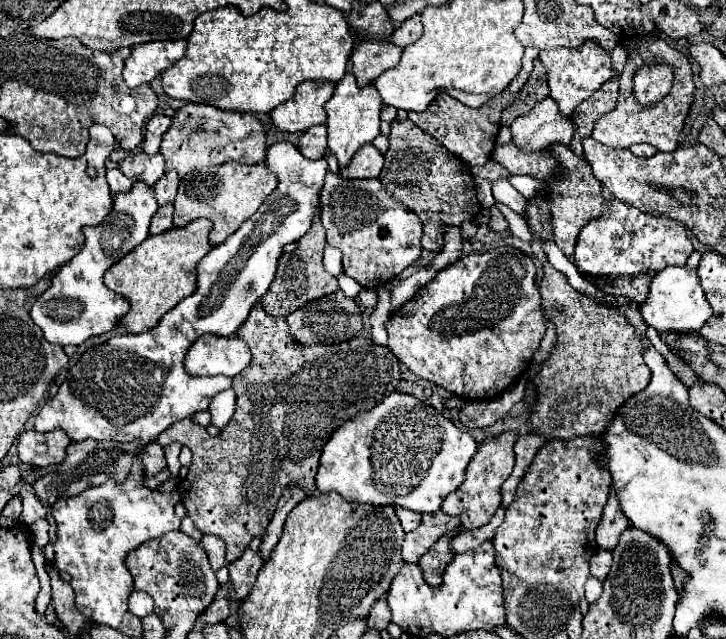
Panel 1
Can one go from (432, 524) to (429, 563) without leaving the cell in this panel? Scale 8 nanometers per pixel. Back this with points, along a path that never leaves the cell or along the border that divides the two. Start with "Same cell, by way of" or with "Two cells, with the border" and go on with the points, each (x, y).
Two cells, with the border (418, 564), (420, 557), (436, 541), (459, 528)

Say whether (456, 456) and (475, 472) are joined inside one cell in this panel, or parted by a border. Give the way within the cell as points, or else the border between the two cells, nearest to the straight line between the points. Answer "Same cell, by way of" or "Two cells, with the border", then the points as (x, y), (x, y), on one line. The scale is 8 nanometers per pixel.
Two cells, with the border (441, 510), (444, 499), (464, 482), (466, 467), (476, 454), (476, 451), (478, 451), (479, 443)

